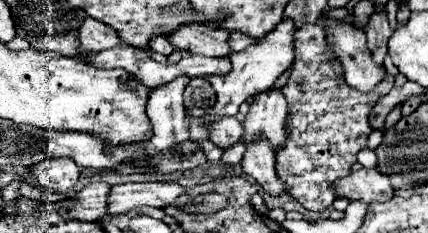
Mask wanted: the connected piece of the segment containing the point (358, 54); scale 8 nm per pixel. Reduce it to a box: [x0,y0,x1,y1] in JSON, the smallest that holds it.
[322,17,386,93]

